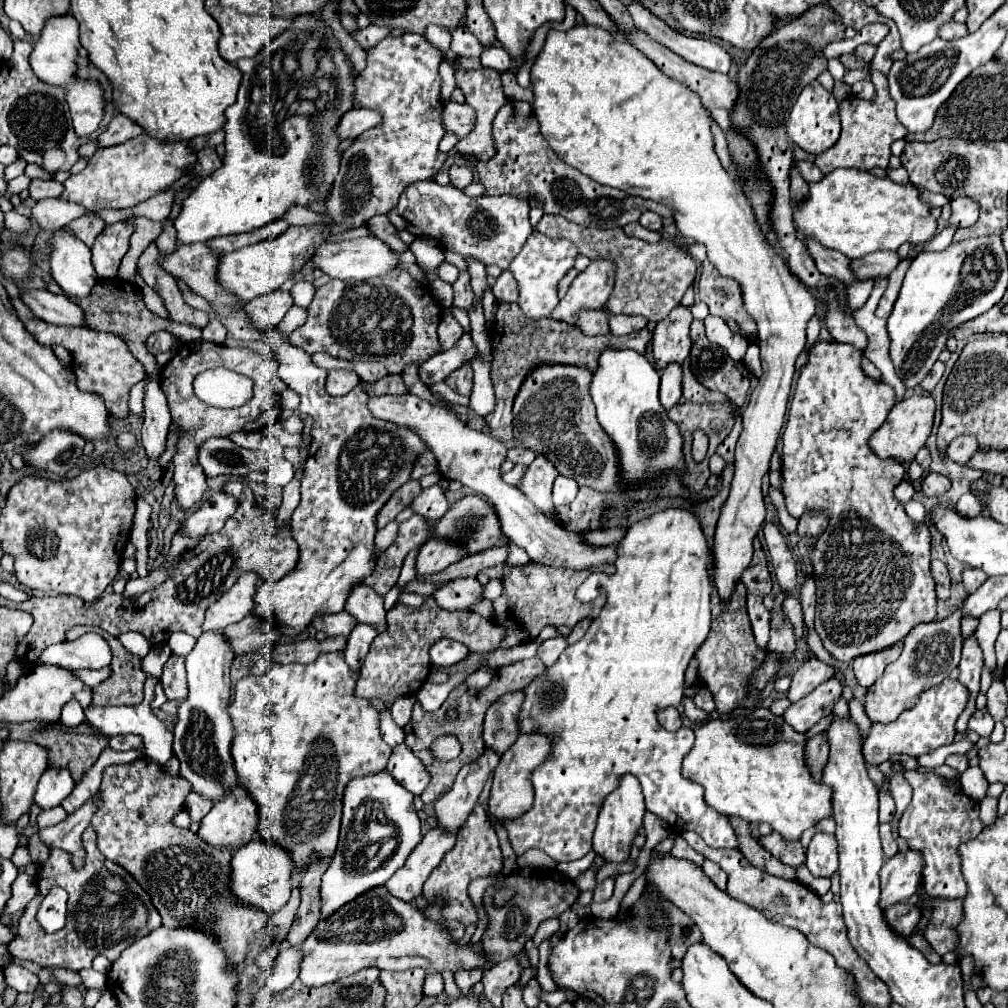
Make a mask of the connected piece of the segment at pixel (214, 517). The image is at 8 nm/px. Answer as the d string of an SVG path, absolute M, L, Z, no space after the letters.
M215 492L211 494L201 508L191 514L183 524L181 530L193 538L217 532L223 528L223 524L227 522L227 518L237 510L237 500L227 494L227 492Z

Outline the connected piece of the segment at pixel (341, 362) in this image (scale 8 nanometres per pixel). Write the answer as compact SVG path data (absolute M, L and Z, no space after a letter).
M317 352L311 355L311 359L316 366L327 371L335 369L353 370L351 362L344 359L334 358L326 352Z

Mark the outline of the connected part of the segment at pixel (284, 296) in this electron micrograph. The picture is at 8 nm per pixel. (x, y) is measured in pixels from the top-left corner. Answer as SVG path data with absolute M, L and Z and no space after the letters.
M273 290L271 294L263 294L259 298L253 298L245 306L245 310L251 316L251 322L259 330L267 330L267 326L277 326L291 306L293 306L291 292Z

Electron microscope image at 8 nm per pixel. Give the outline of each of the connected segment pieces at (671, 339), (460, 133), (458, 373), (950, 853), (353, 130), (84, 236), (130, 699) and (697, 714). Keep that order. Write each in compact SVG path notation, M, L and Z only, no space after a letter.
M679 304L665 320L661 320L655 326L653 356L659 370L671 362L685 362L691 350L691 338L689 338L691 322L693 322L691 306Z
M447 102L443 108L443 128L445 132L455 134L457 138L463 138L471 132L475 124L475 110L467 104L457 104L457 102Z
M463 364L461 368L457 368L455 372L451 372L447 378L445 378L445 384L451 386L451 390L455 390L457 394L463 394L463 396L471 396L471 390L473 390L473 370L471 366Z
M905 770L905 780L913 786L913 800L903 812L899 822L899 836L909 842L909 848L921 850L925 856L923 890L931 900L955 900L965 898L967 882L961 872L961 842L969 842L983 830L979 822L979 802L963 794L961 790L947 790L945 778L937 774L921 774L917 770Z
M351 108L349 112L345 112L341 116L335 132L337 132L337 138L341 138L341 140L357 138L365 130L369 130L371 126L377 126L379 122L381 122L379 112L367 110L367 108Z
M85 214L85 216L69 222L65 228L71 232L71 236L75 236L77 240L81 240L85 246L91 248L99 230L105 228L105 222L101 218L97 218L95 214Z
M75 626L66 633L65 637L67 641L72 641L81 634L88 632L97 632L99 636L103 636L109 646L111 646L111 652L113 652L113 660L111 660L111 678L101 682L99 686L95 686L93 690L93 700L91 704L95 706L137 706L143 702L143 668L141 668L141 658L127 652L123 648L123 644L107 634L105 630L101 630L95 626Z
M683 698L683 706L685 706L685 718L689 718L693 724L707 722L707 720L709 720L709 716L711 716L709 712L695 708L695 704L693 704L693 698Z

